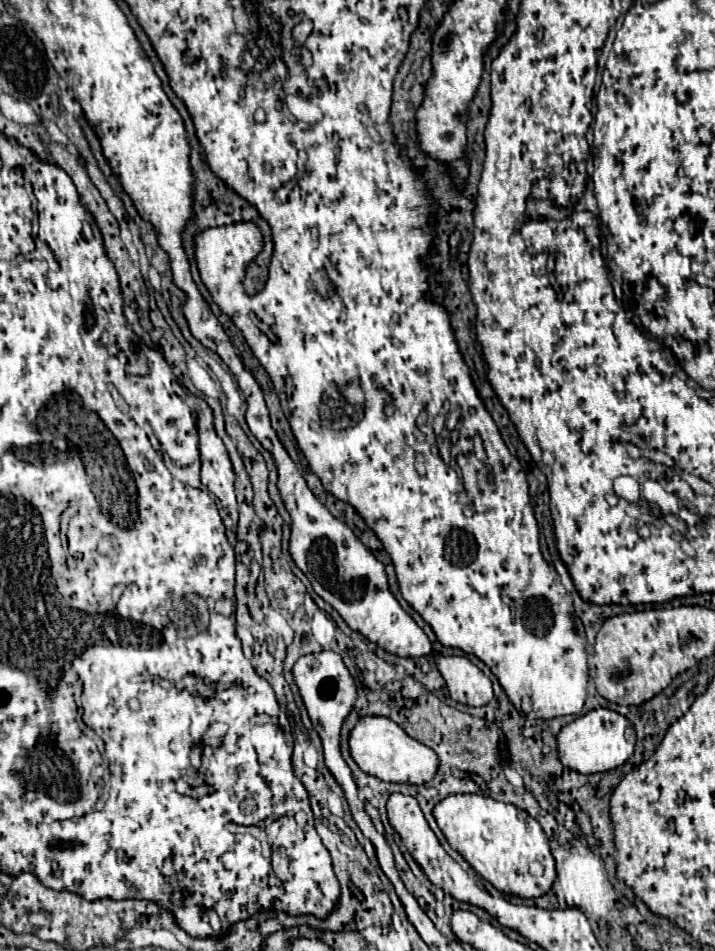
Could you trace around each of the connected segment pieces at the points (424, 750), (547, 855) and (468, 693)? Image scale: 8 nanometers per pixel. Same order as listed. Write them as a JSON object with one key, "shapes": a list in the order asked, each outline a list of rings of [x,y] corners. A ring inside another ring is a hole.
{"shapes":[[[[360,717],[350,733],[350,753],[358,767],[382,781],[424,785],[434,779],[438,771],[438,755],[424,743],[406,735],[406,731],[386,717]]],[[[450,795],[434,807],[434,817],[450,847],[456,849],[472,869],[482,879],[490,881],[500,893],[536,899],[550,891],[556,879],[554,859],[540,823],[528,813],[484,795]],[[534,861],[544,865],[544,875],[530,875],[528,867]]],[[[438,653],[438,669],[446,679],[450,697],[464,705],[482,707],[492,695],[492,681],[466,657],[446,657]]]]}

